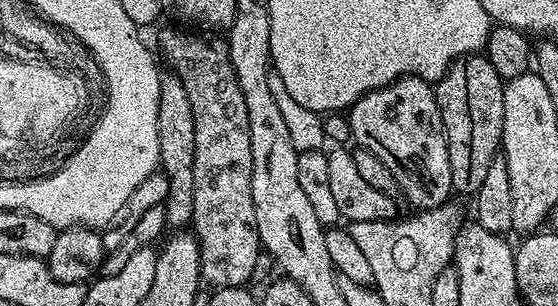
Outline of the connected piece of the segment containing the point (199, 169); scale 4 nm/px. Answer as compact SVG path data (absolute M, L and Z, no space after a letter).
M172 26L176 28L164 28L160 32L160 52L162 55L168 59L167 67L178 74L178 78L182 78L182 86L186 86L186 94L190 94L190 107L194 110L194 214L192 215L192 222L190 225L191 231L194 233L196 237L196 241L198 242L198 246L200 247L200 274L205 285L212 284L211 286L215 286L216 288L238 288L244 285L247 285L249 282L248 279L252 276L252 271L256 268L256 248L258 252L258 241L260 235L258 234L258 230L256 229L255 221L256 215L254 214L254 198L252 197L252 155L250 154L250 130L248 129L248 119L246 118L246 98L242 98L242 86L238 86L238 82L236 81L236 75L234 74L234 66L230 60L230 50L228 49L228 41L227 39L218 37L216 34L201 34L196 30L185 30L180 26Z

